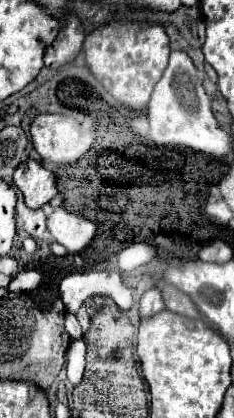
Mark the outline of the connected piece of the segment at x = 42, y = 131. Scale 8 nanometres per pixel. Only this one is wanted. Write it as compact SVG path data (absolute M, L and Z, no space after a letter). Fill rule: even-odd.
M39 114L31 122L31 142L41 160L51 164L71 164L95 140L93 132L83 132L75 118L65 114Z

